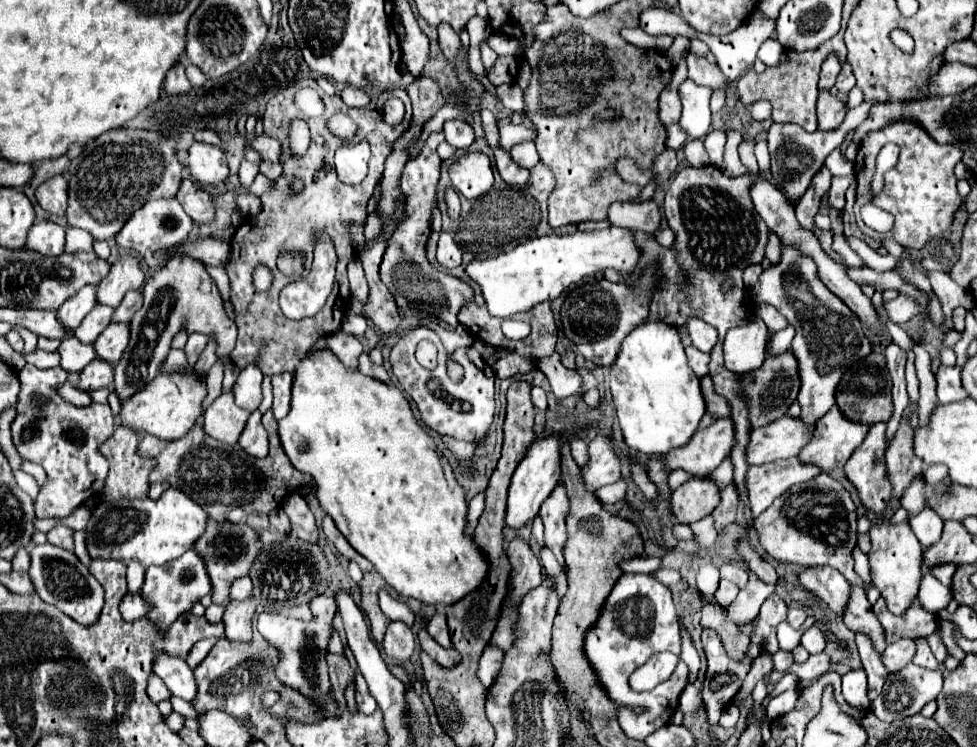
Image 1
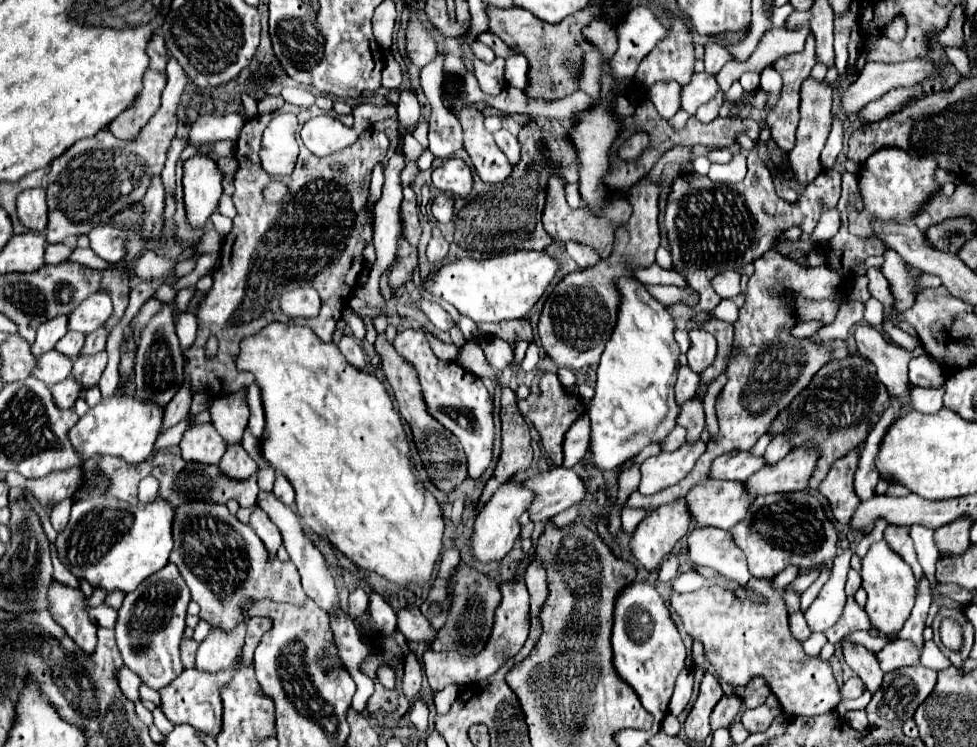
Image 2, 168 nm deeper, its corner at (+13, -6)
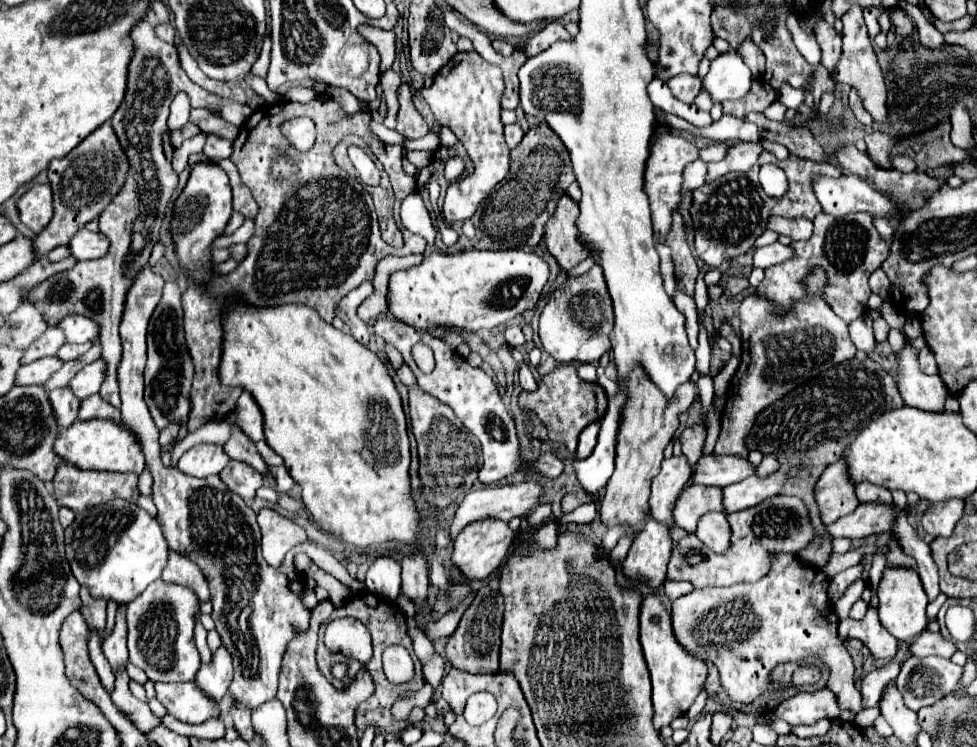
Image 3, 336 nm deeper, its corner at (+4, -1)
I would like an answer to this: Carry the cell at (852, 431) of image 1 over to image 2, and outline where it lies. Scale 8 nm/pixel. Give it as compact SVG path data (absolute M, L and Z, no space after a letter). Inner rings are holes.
M793 449L779 463L759 469L745 481L745 489L753 495L767 493L793 493L805 491L809 477L817 463L817 451L813 449Z

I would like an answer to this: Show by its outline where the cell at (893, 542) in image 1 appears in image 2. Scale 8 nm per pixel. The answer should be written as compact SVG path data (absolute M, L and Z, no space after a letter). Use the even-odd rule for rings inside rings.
M885 541L873 543L869 553L863 557L863 589L867 591L867 605L865 611L871 619L871 625L879 629L883 635L899 633L903 629L903 623L909 619L913 603L915 603L915 591L917 591L917 581L913 577L911 567L895 555Z

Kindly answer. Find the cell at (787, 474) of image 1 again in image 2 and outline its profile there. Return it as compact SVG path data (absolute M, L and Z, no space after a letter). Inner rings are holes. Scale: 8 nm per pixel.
M713 479L697 483L685 495L691 519L695 519L699 525L711 525L719 529L731 529L735 523L739 523L753 499L755 497L745 491L743 483Z

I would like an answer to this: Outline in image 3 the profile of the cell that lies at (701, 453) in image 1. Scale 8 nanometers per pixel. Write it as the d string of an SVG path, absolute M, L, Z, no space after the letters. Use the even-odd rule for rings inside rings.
M672 456L662 462L662 470L652 480L652 494L650 494L650 510L652 518L672 526L672 504L678 498L682 486L690 478L692 468L686 456Z

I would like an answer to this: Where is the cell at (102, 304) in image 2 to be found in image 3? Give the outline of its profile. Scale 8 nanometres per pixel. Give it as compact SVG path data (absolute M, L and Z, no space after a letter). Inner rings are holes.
M70 314L58 324L64 334L66 342L72 344L82 344L82 342L94 342L98 340L100 334L100 324L96 324L92 318L84 318L82 314Z

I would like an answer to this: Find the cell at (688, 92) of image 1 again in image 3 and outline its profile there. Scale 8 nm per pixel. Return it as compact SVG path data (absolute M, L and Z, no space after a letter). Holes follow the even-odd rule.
M732 50L712 60L708 74L702 78L702 90L706 90L714 102L738 100L752 84L752 74L742 58Z

